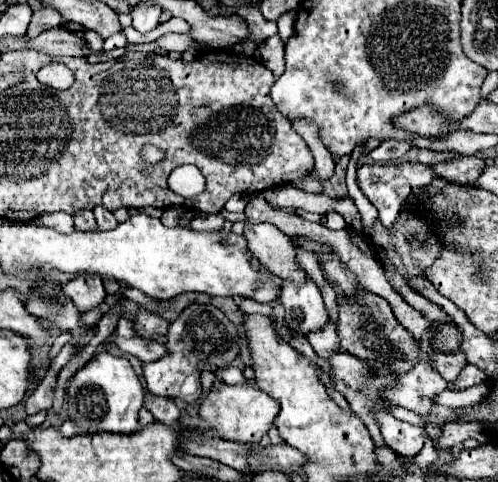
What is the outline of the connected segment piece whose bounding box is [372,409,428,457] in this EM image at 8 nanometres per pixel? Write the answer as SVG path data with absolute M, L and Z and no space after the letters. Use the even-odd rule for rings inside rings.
M376 409L372 411L372 415L382 431L386 445L398 455L414 457L422 449L424 439L428 437L428 431L424 427L412 427L410 423L398 421L386 409Z

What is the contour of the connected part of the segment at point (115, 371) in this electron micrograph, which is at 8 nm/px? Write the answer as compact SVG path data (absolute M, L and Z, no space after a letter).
M100 353L94 361L78 369L78 373L72 377L68 385L66 401L70 421L84 431L108 431L118 435L132 435L144 427L138 417L144 405L144 389L130 363L122 357Z

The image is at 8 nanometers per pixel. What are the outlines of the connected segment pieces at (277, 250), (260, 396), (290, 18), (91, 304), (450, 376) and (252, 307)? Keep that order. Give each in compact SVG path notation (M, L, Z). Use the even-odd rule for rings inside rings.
M246 221L244 237L248 241L248 249L278 277L290 281L302 281L306 273L296 265L296 253L290 237L286 237L272 223L256 223Z
M222 383L218 389L212 389L204 403L200 405L200 417L208 421L208 425L222 437L238 443L260 443L266 435L274 417L278 415L280 405L262 389L252 385L226 385Z
M290 11L290 13L284 13L280 19L278 19L278 35L280 39L286 43L290 39L290 35L294 33L294 17L296 13Z
M80 275L64 285L64 295L70 297L80 313L84 313L98 307L98 303L102 303L102 299L106 297L106 291L98 275Z
M462 351L458 353L440 353L440 355L432 355L432 363L434 363L434 369L446 379L446 381L454 381L462 367L468 363L466 361L466 355Z
M236 298L235 301L237 302L240 309L246 314L262 314L262 315L270 315L271 309L269 304L262 304L258 303L249 298Z

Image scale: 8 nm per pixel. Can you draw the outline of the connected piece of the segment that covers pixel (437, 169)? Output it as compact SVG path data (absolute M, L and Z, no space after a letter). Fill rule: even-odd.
M462 157L462 159L454 159L446 163L433 164L432 168L437 177L442 177L446 181L460 183L460 185L468 185L468 183L474 185L482 173L482 159Z

